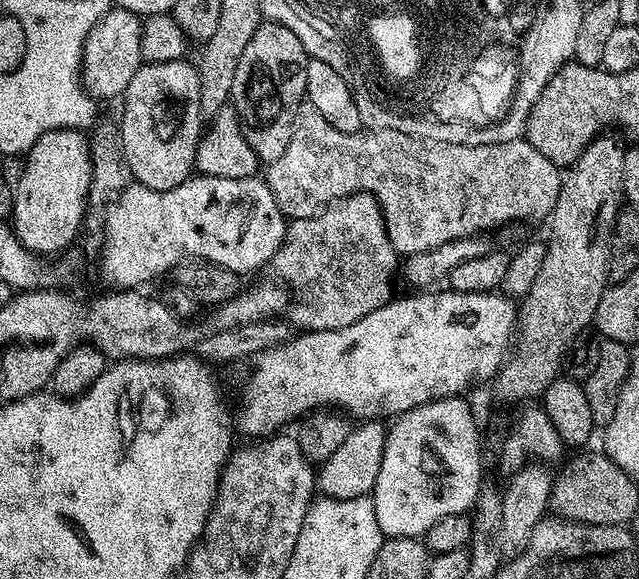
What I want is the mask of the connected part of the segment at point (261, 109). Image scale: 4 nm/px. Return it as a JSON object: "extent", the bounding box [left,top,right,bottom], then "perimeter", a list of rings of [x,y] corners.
{"extent":[230,20,310,163],"perimeter":[[[263,20],[258,25],[252,40],[248,40],[248,48],[244,48],[244,56],[238,58],[230,102],[242,123],[242,135],[259,163],[274,162],[284,153],[284,148],[288,148],[298,105],[306,96],[309,63],[310,58],[304,44],[300,44],[300,36],[296,36],[292,28],[273,20]]]}

